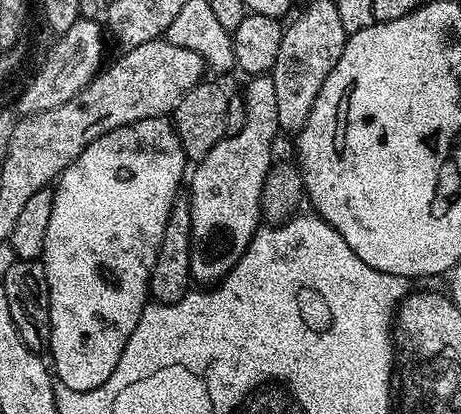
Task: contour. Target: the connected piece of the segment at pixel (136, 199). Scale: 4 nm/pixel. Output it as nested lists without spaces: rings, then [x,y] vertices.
[[[159,117],[112,129],[112,133],[92,141],[92,145],[88,145],[88,149],[58,176],[41,260],[50,290],[49,358],[53,374],[61,384],[77,391],[90,391],[112,377],[128,337],[132,337],[140,313],[148,302],[146,291],[151,290],[150,275],[154,271],[160,241],[164,241],[170,211],[179,198],[178,186],[181,183],[183,186],[187,174],[186,166],[188,160],[174,132],[173,122]]]

